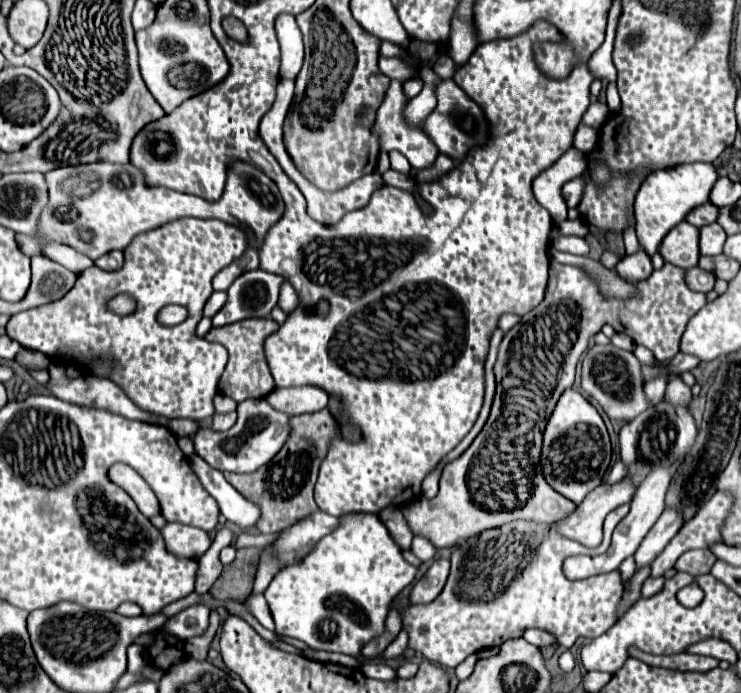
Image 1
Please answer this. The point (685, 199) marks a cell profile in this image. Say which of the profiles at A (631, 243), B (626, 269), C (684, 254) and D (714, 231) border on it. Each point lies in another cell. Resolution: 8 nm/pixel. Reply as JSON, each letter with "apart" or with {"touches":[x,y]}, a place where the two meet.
{"A":{"touches":[637,238]},"B":{"touches":[645,252]},"C":{"touches":[667,233]},"D":"apart"}

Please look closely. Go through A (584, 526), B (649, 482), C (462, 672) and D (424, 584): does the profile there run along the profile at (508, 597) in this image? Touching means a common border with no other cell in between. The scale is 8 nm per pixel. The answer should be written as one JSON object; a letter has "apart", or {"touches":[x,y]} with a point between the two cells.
{"A":{"touches":[579,541]},"B":{"touches":[592,556]},"C":{"touches":[466,658]},"D":{"touches":[430,601]}}

